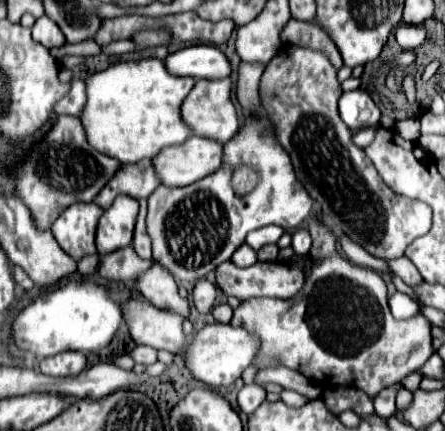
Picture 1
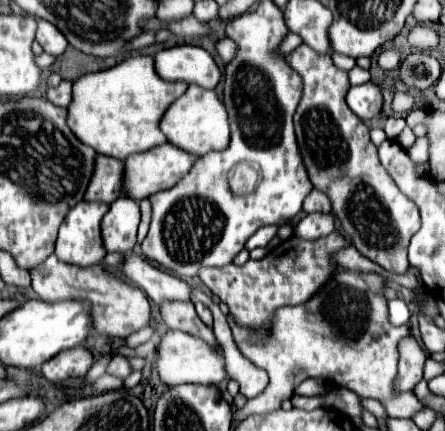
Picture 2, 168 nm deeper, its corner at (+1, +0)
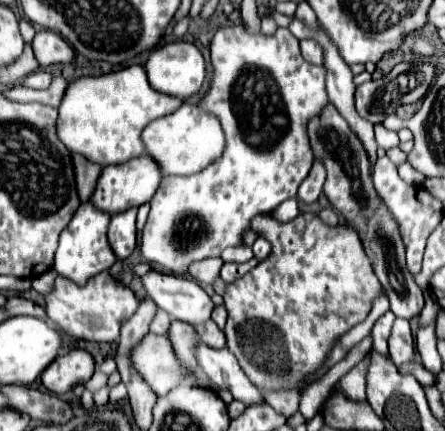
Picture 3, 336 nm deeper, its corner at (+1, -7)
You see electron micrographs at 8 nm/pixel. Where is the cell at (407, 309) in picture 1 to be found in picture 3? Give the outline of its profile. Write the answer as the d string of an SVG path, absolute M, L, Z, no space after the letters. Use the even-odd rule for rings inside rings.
M386 311L372 327L372 337L374 337L374 347L376 351L380 351L380 355L388 355L388 337L390 337L390 329L394 323L396 315L392 315L392 311Z

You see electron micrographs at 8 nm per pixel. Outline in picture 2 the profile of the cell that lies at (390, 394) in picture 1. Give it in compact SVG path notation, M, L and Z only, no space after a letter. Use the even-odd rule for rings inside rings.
M404 338L398 346L398 352L400 352L400 362L398 362L398 376L394 380L394 390L410 392L422 380L426 352L414 338Z

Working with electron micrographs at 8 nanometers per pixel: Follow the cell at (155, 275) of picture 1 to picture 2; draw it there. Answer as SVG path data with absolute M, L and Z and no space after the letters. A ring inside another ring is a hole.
M164 302L160 306L160 316L170 330L190 332L194 336L204 338L210 344L216 344L212 328L208 328L196 314L192 302Z

